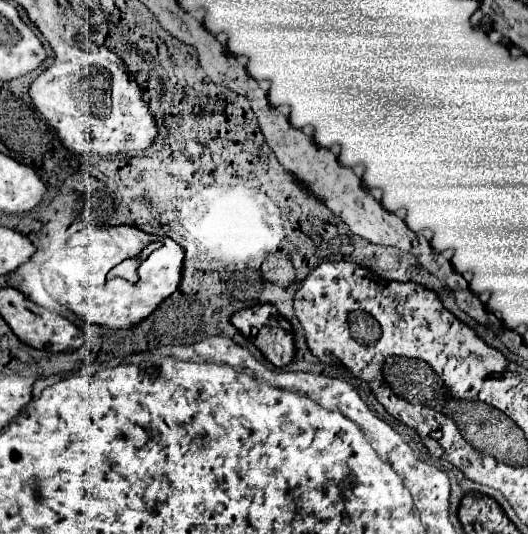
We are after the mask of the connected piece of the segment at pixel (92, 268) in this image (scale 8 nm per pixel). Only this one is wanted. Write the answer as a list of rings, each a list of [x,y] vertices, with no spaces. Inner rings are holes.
[[[87,226],[71,236],[67,246],[43,264],[43,284],[59,304],[63,304],[89,324],[99,324],[105,328],[131,328],[153,314],[155,308],[177,290],[183,276],[183,256],[183,248],[171,238],[145,234],[143,230],[133,226]],[[155,240],[161,240],[163,248],[151,252],[145,260],[139,262],[137,284],[129,284],[121,278],[107,282],[105,276],[113,266],[123,262],[127,254],[131,256],[137,246],[147,246]]]

